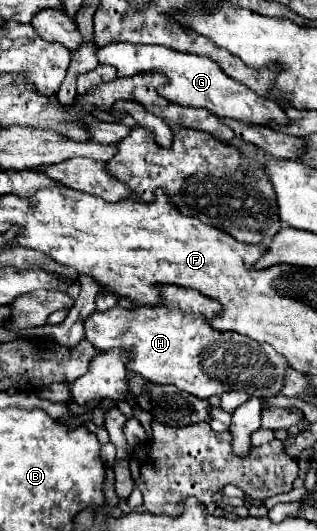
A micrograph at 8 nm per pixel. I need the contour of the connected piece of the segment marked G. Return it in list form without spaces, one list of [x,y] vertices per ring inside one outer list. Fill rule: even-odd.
[[[115,42],[97,50],[98,62],[117,68],[117,76],[137,76],[137,74],[163,74],[167,82],[157,88],[161,96],[181,106],[195,106],[207,108],[219,116],[229,116],[243,120],[247,124],[267,124],[275,120],[277,124],[287,124],[287,116],[275,100],[263,98],[255,94],[245,84],[237,82],[235,78],[227,76],[215,60],[209,56],[197,56],[187,52],[177,52],[165,46],[151,46],[151,44],[129,44],[129,42]]]

